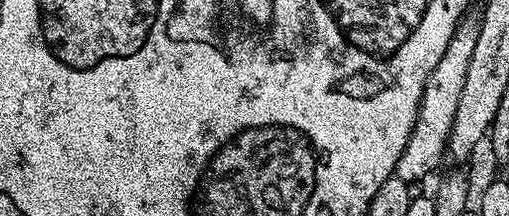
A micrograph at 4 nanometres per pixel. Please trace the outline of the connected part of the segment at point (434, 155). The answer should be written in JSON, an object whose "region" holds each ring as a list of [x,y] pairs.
{"region":[[[469,16],[461,20],[453,38],[450,39],[449,46],[446,47],[445,54],[441,56],[441,61],[437,62],[433,73],[426,80],[421,106],[418,108],[417,122],[414,124],[414,130],[410,132],[409,142],[402,151],[401,158],[397,158],[395,167],[395,175],[410,186],[416,183],[415,180],[423,180],[436,171],[431,160],[441,164],[444,159],[453,122],[456,120],[457,105],[461,100],[462,87],[465,86],[465,77],[469,72],[469,61],[477,44],[478,33],[476,17]]]}

